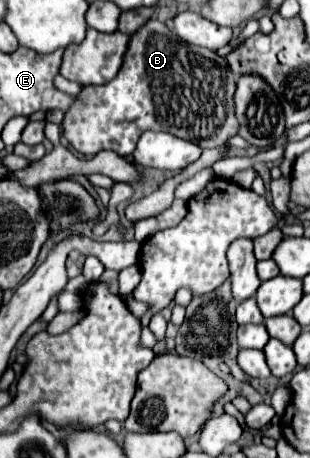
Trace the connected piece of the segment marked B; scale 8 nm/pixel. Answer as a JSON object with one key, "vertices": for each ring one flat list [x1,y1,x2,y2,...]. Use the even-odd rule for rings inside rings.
{"vertices":[[150,18,130,36,130,48,126,48,126,60,122,62,118,76,102,86,82,86,80,94,74,98,74,106,68,108,62,122,62,134,68,144,74,150,92,156,100,150,114,150,120,156,130,156,140,134,146,130,170,132,200,148,222,148,238,134,238,120,234,116,234,74,230,72,226,58,218,56,214,50,182,42,176,32,158,18]]}

